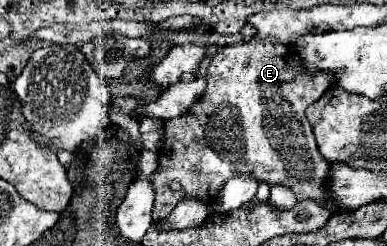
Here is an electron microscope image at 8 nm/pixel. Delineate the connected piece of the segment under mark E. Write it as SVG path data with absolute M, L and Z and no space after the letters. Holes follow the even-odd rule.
M256 35L250 41L226 45L220 53L214 55L208 67L208 87L200 101L196 101L184 117L166 121L164 145L158 155L158 169L152 177L156 191L156 201L152 209L154 221L162 221L164 217L168 217L184 195L192 195L206 203L212 203L230 177L248 171L252 171L258 181L282 183L292 187L296 199L316 199L330 211L336 211L334 203L326 199L324 189L330 163L318 151L312 125L304 115L304 109L318 101L332 83L334 75L330 71L308 71L294 45L284 45L272 37ZM168 181L178 181L184 193L178 195L176 191L170 191Z

